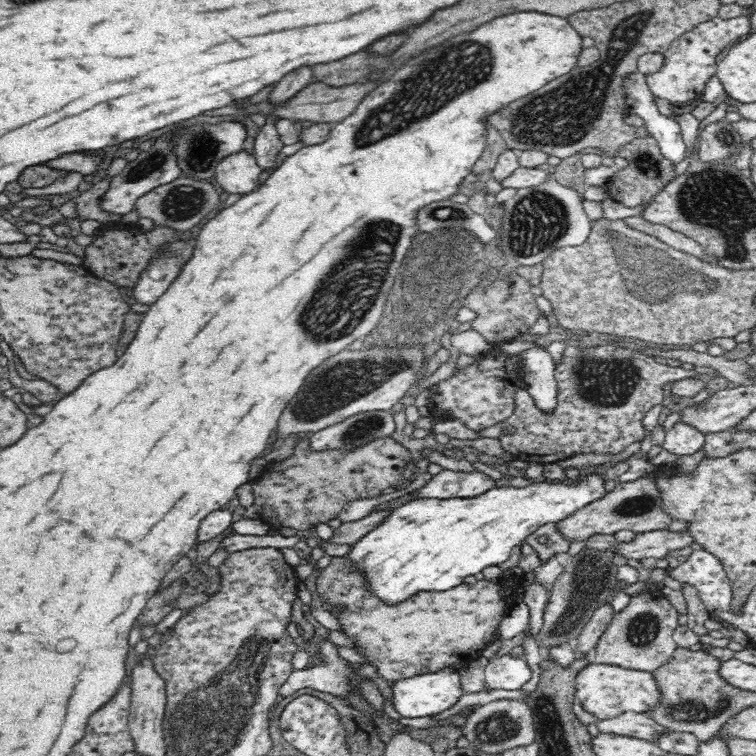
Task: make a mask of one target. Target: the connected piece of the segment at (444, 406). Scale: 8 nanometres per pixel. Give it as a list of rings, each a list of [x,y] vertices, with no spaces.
[[[492,349],[486,352],[484,356],[476,358],[470,366],[460,369],[458,374],[450,375],[445,380],[430,387],[428,392],[431,397],[428,407],[431,417],[436,419],[436,423],[442,420],[458,419],[466,429],[480,433],[486,431],[486,428],[499,425],[514,415],[516,409],[515,394],[518,390],[527,390],[526,385],[524,385],[524,379],[520,375],[520,359],[518,359],[518,355],[506,354],[500,349]]]

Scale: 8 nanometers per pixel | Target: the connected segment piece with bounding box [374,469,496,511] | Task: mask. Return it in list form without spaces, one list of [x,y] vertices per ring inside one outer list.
[[[444,469],[436,476],[433,476],[422,488],[394,498],[390,502],[382,502],[374,508],[374,511],[394,510],[394,508],[408,502],[408,500],[412,500],[412,498],[470,498],[478,496],[478,494],[484,494],[484,492],[488,492],[492,488],[496,488],[494,480],[477,470],[474,473],[468,473]]]

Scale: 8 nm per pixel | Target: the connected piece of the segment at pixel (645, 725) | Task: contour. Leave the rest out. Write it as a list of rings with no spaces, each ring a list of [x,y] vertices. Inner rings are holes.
[[[625,712],[608,720],[596,720],[596,725],[600,733],[629,736],[654,743],[660,734],[670,731],[668,727],[656,723],[647,713],[638,714],[637,712]]]

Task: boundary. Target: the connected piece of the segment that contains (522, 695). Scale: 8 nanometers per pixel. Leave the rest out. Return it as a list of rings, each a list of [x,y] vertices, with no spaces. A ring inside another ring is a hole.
[[[480,690],[480,692],[464,692],[458,702],[450,708],[443,710],[441,713],[432,715],[432,720],[444,720],[450,716],[459,713],[463,708],[468,706],[480,706],[488,702],[500,699],[518,699],[525,700],[529,695],[523,690]]]

